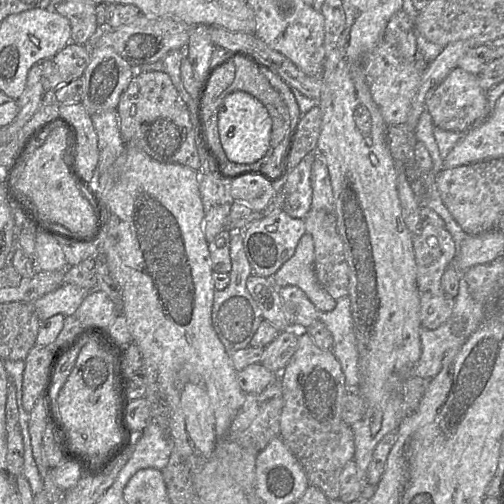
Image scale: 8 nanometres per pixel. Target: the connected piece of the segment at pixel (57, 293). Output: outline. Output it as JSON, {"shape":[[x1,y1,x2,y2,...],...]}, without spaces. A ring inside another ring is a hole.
{"shape":[[62,284,58,289,35,300,32,304,40,321,45,321,57,314,63,314,66,317,74,315,76,310,79,308,84,298,90,291,95,290,84,290,83,288,76,285]]}

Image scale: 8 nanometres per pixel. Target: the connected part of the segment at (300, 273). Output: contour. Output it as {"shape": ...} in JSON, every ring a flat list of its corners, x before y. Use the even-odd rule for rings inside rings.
{"shape":[[307,232,300,238,292,257,271,278,278,287,297,286,321,312,336,306,333,299,318,282,314,272,314,243]]}

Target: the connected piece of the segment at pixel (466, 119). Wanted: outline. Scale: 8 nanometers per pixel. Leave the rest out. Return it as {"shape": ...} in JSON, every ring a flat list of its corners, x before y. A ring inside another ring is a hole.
{"shape":[[456,67,430,93,425,110,432,117,435,127,445,131,467,132,489,115,486,91,480,86,477,76]]}

